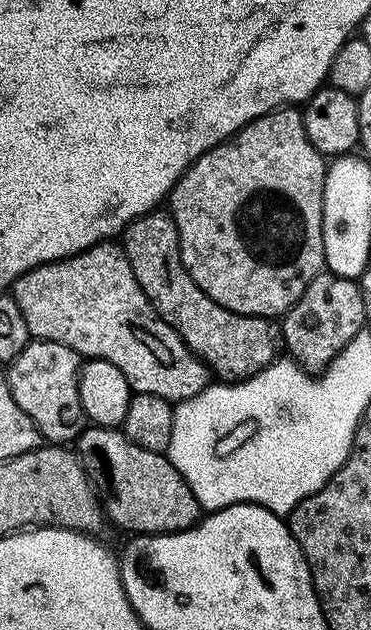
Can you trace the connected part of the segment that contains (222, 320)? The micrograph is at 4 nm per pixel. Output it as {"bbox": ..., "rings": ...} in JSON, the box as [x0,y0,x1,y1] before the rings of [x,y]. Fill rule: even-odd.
{"bbox":[123,209,283,381],"rings":[[[154,209],[148,215],[140,215],[133,223],[129,224],[123,232],[123,246],[127,253],[127,261],[131,261],[131,273],[135,273],[135,281],[139,281],[139,289],[147,293],[147,297],[153,302],[153,308],[183,337],[183,341],[194,355],[198,355],[205,362],[205,366],[218,380],[240,381],[250,379],[255,373],[259,373],[278,358],[283,347],[280,326],[272,318],[264,315],[240,315],[231,309],[223,309],[195,281],[191,281],[191,273],[181,260],[181,250],[179,249],[179,233],[172,215],[165,209]]]}

